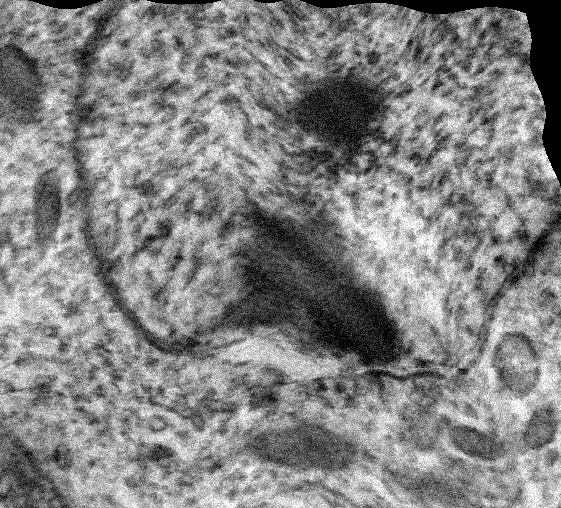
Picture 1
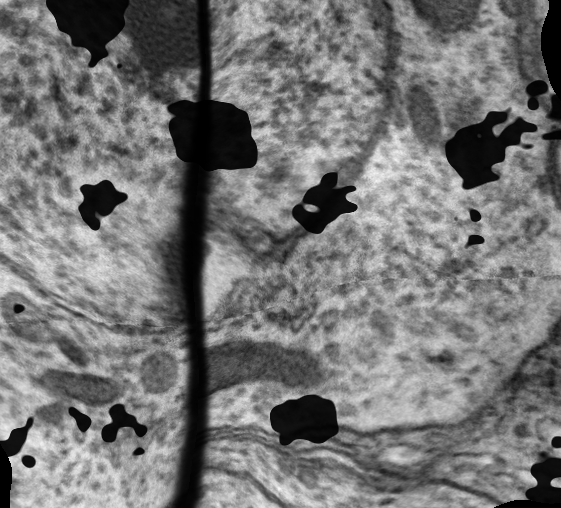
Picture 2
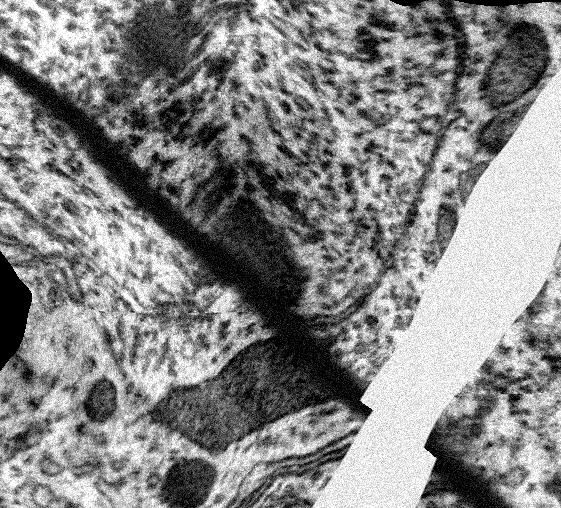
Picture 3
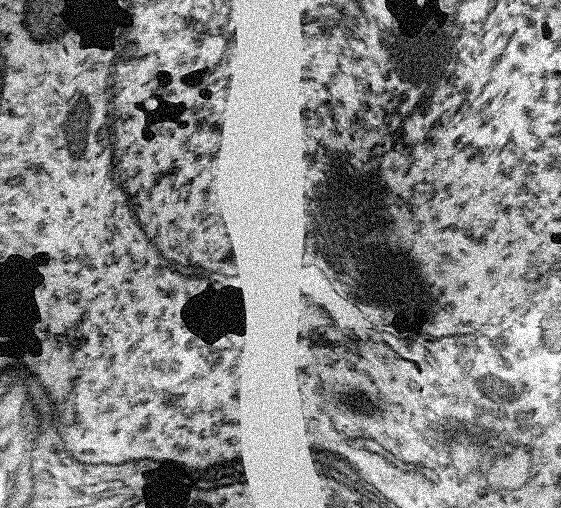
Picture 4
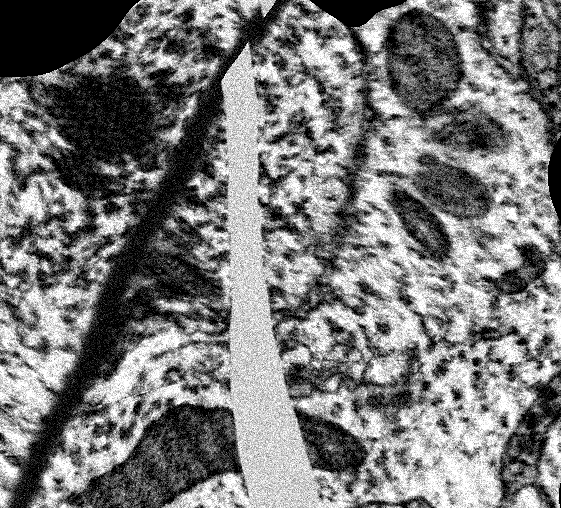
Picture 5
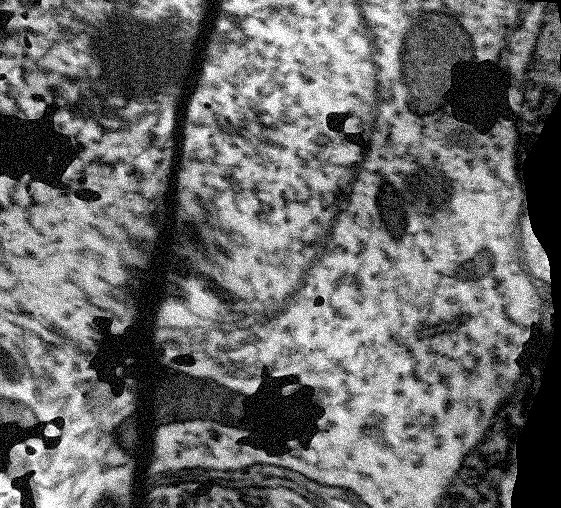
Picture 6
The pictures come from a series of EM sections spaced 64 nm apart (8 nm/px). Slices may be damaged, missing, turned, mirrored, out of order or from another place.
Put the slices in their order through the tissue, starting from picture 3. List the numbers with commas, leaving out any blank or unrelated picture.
3, 5, 6, 2, 1, 4

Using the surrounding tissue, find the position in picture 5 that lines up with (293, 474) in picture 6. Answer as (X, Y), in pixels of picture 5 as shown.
(379, 507)

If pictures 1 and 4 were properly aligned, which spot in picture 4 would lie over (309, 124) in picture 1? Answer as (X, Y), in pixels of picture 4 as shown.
(397, 58)

